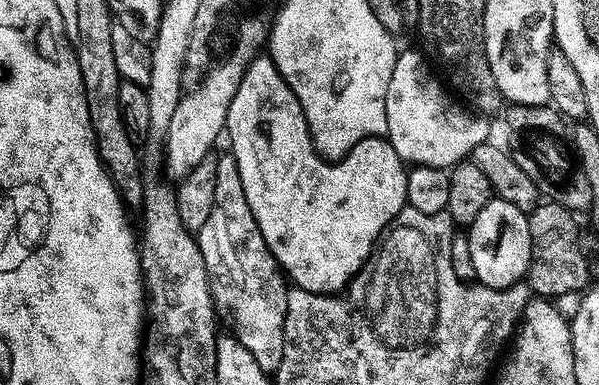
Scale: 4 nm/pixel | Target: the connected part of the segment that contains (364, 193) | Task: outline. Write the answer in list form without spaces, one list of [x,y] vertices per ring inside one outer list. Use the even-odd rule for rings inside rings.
[[[253,62],[246,68],[238,92],[230,104],[227,121],[227,135],[229,134],[229,140],[233,143],[231,152],[237,158],[243,186],[247,190],[247,202],[251,202],[255,218],[259,218],[259,226],[268,247],[281,255],[280,263],[284,271],[290,277],[293,275],[300,287],[316,292],[323,291],[327,278],[331,276],[331,296],[335,296],[335,276],[356,277],[363,262],[369,259],[369,253],[378,239],[375,222],[361,222],[361,218],[367,218],[367,214],[371,214],[371,220],[377,218],[384,224],[390,223],[394,219],[391,208],[395,206],[396,212],[400,212],[402,208],[399,207],[399,202],[405,205],[409,203],[407,182],[410,171],[399,154],[395,154],[395,146],[391,146],[388,138],[367,138],[359,142],[341,164],[325,164],[311,146],[305,133],[303,118],[299,114],[299,106],[293,103],[293,95],[287,82],[279,78],[275,66],[268,62],[259,63]],[[339,230],[347,236],[345,244],[343,238],[337,238]],[[329,254],[337,260],[339,266],[327,266]]]

